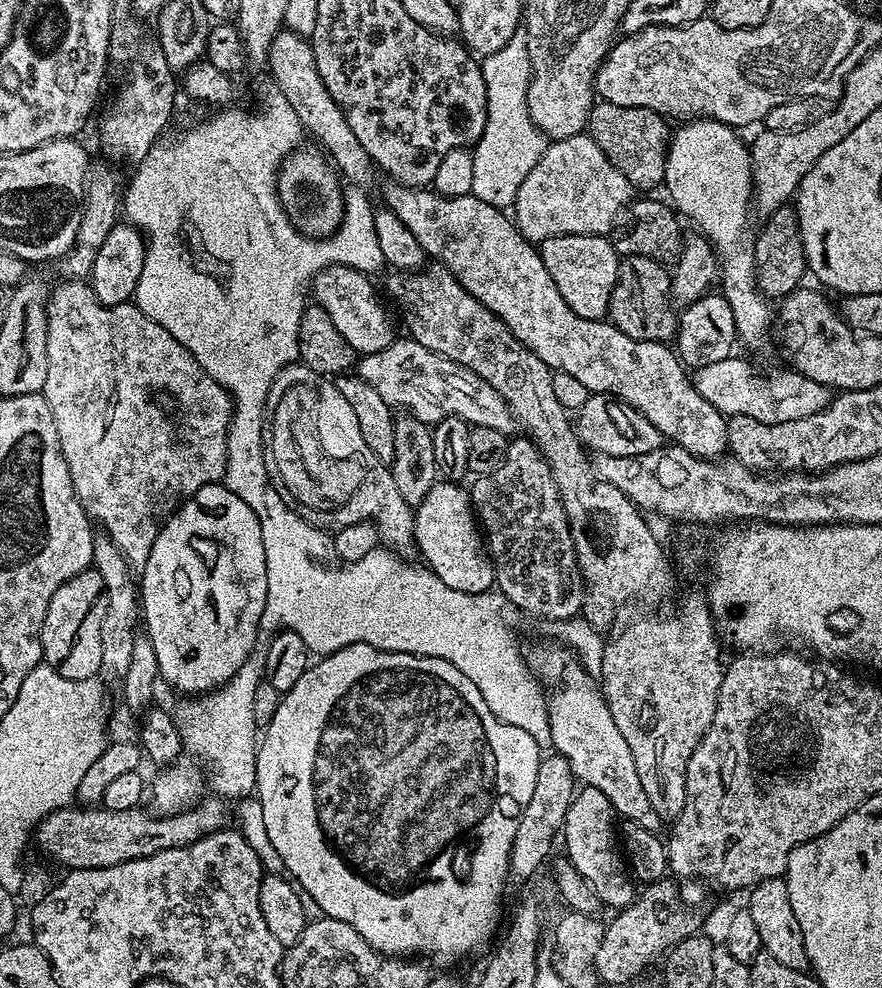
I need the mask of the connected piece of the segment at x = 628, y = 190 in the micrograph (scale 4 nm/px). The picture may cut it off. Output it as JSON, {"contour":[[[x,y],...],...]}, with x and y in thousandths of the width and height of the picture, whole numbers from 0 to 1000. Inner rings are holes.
{"contour":[[[659,136],[627,142],[620,147],[609,167],[587,190],[578,215],[590,236],[611,249],[619,241],[633,241],[639,237],[689,239],[693,231],[700,230],[698,222],[706,215],[709,218],[718,202],[719,191],[710,176],[683,156],[678,144]]]}

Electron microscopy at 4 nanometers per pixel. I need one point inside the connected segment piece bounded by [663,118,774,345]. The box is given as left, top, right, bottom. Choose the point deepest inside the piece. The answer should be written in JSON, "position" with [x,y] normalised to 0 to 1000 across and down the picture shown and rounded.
{"position":[803,176]}

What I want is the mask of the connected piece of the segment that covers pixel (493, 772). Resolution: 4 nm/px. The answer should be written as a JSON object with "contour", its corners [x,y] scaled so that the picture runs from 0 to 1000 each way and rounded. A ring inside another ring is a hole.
{"contour":[[[398,652],[359,669],[359,672],[357,669],[347,678],[347,682],[342,682],[342,686],[338,686],[338,690],[333,690],[328,700],[319,703],[315,719],[311,719],[311,727],[306,727],[306,731],[298,738],[290,758],[290,801],[288,804],[297,812],[297,829],[302,832],[302,844],[306,844],[306,852],[311,852],[311,860],[315,860],[320,868],[323,884],[361,913],[368,928],[387,930],[388,933],[396,934],[424,962],[438,968],[463,970],[468,966],[474,966],[469,964],[486,964],[494,972],[517,972],[520,968],[537,963],[543,955],[549,955],[557,949],[558,942],[561,941],[562,934],[567,931],[567,910],[571,907],[571,894],[577,894],[578,891],[576,873],[580,871],[583,844],[587,844],[587,832],[592,828],[592,820],[596,820],[596,812],[601,812],[601,804],[605,804],[605,791],[610,788],[610,775],[615,768],[615,754],[605,751],[605,747],[596,743],[596,739],[587,735],[578,735],[563,727],[560,719],[551,715],[551,706],[546,706],[546,698],[542,698],[542,694],[537,694],[537,690],[533,690],[533,686],[528,686],[528,682],[524,682],[519,674],[501,666],[471,664],[459,660],[435,660],[432,656],[425,656],[418,652]]]}

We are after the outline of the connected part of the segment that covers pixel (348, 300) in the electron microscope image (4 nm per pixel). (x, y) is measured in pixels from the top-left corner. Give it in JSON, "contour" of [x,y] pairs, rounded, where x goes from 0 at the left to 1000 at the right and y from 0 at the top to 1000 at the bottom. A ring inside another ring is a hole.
{"contour":[[[380,267],[366,271],[356,284],[357,307],[362,308],[365,314],[370,314],[370,318],[374,318],[388,342],[392,342],[392,346],[397,346],[397,350],[401,350],[406,358],[438,354],[438,350],[442,350],[451,340],[451,336],[444,333],[444,324],[440,321],[425,289],[417,283],[421,282],[414,276],[397,269]]]}

